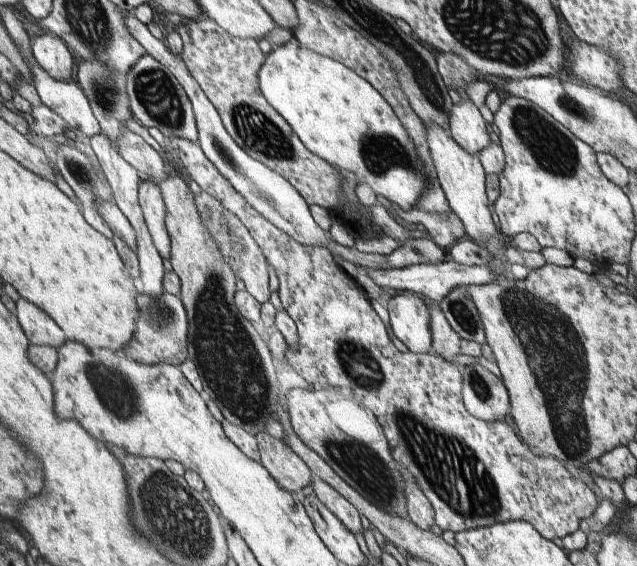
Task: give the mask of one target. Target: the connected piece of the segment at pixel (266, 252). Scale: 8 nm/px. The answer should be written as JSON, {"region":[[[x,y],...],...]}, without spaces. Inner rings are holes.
{"region":[[[171,137],[166,139],[169,150],[176,156],[176,159],[180,164],[187,169],[187,176],[195,182],[201,188],[203,192],[209,193],[212,196],[212,200],[220,202],[229,213],[233,213],[249,231],[251,237],[261,252],[277,272],[279,278],[279,298],[283,301],[284,309],[287,314],[293,319],[297,329],[297,351],[293,347],[287,345],[287,353],[285,353],[286,363],[291,365],[306,382],[311,386],[329,387],[339,394],[349,396],[352,400],[355,400],[359,405],[363,405],[364,408],[368,408],[380,421],[381,428],[384,429],[385,436],[388,439],[388,444],[391,445],[391,455],[401,470],[405,470],[408,474],[415,479],[415,483],[419,485],[419,489],[423,491],[427,500],[431,503],[433,512],[435,513],[435,524],[441,528],[441,530],[452,531],[458,533],[459,531],[466,531],[469,529],[475,529],[475,527],[491,525],[491,523],[505,523],[505,521],[527,521],[544,539],[554,540],[562,539],[575,531],[580,529],[579,523],[593,517],[595,509],[598,507],[596,497],[591,489],[581,481],[578,476],[573,476],[567,471],[565,465],[558,460],[551,457],[541,457],[541,455],[535,455],[529,445],[520,440],[520,437],[515,435],[513,428],[504,421],[488,421],[481,420],[468,412],[467,406],[464,404],[463,397],[463,373],[459,367],[453,362],[448,363],[444,361],[440,356],[433,356],[427,353],[416,353],[411,351],[405,351],[401,353],[389,339],[387,331],[385,331],[385,323],[379,319],[379,315],[375,313],[373,307],[369,307],[369,301],[367,301],[367,295],[363,291],[363,287],[357,285],[357,281],[353,277],[350,277],[337,263],[335,263],[334,256],[330,253],[328,248],[315,246],[307,246],[299,244],[295,239],[292,239],[287,232],[281,231],[275,224],[269,223],[269,219],[265,219],[263,215],[255,207],[249,205],[249,201],[245,199],[239,191],[233,189],[233,185],[229,183],[227,179],[209,162],[209,159],[205,157],[201,147],[197,142],[189,141],[187,139],[181,139],[179,137]]]}

